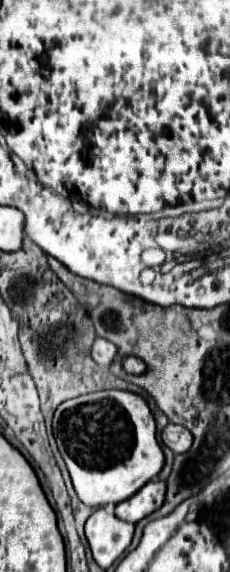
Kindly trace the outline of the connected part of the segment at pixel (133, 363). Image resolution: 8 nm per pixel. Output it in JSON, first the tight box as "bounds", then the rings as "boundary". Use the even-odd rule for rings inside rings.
{"bounds":[123,356,147,374],"boundary":[[[129,356],[123,360],[123,368],[125,372],[129,374],[145,374],[147,372],[147,364],[141,360],[141,358],[135,358],[135,356]]]}

